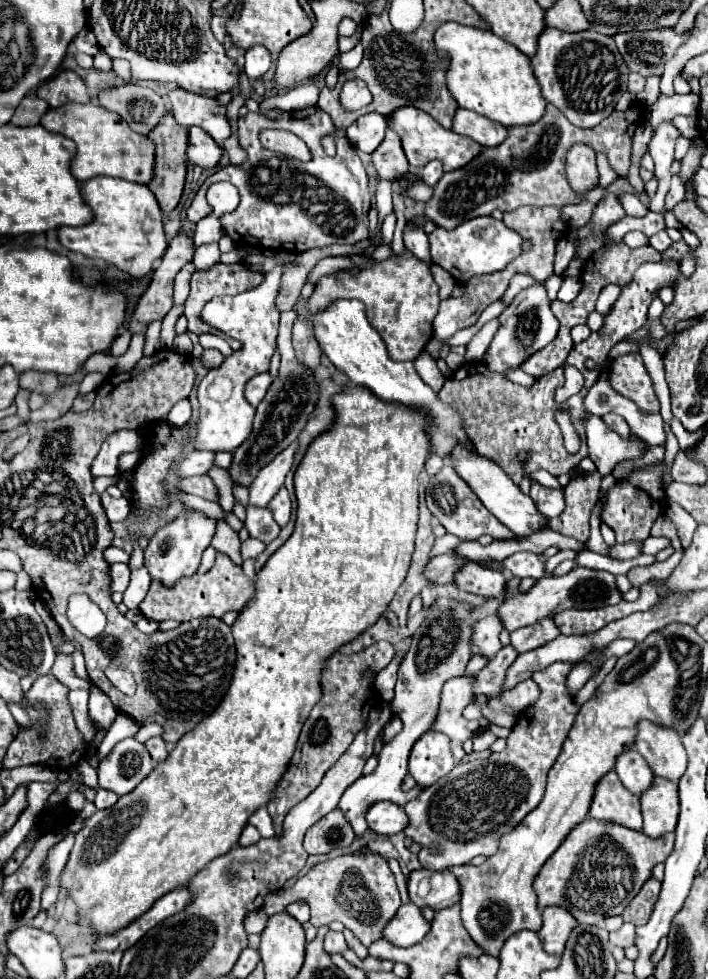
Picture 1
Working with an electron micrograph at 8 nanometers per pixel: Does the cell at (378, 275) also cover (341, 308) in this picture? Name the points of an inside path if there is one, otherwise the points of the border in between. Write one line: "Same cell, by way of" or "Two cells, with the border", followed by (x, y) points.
Two cells, with the border (309, 299), (313, 312), (327, 307), (336, 299), (360, 300), (365, 305), (367, 320), (381, 335), (389, 356), (394, 361), (402, 361)

